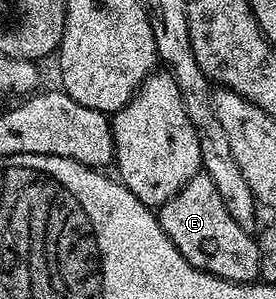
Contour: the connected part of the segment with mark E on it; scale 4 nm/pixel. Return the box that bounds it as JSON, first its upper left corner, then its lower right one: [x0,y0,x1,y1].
[158,174,259,282]

